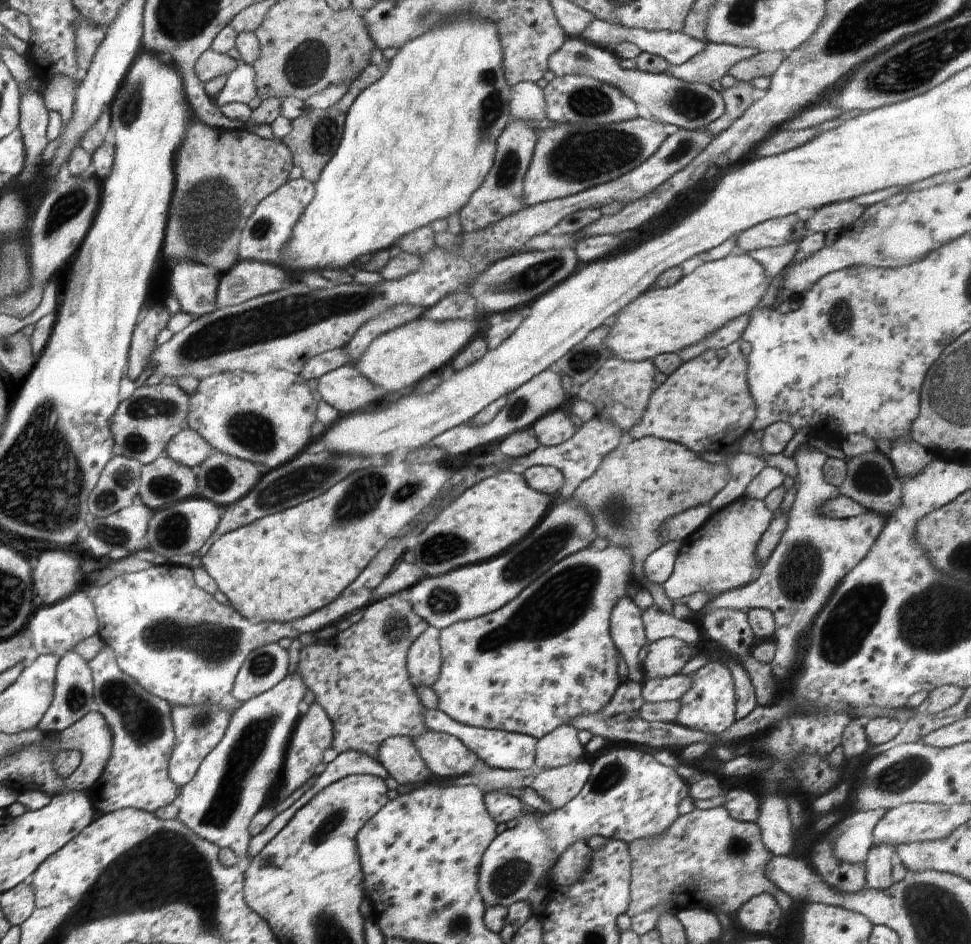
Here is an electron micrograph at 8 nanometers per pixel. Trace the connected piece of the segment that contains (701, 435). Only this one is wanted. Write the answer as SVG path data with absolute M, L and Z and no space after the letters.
M740 338L726 348L706 350L681 363L676 372L655 387L640 422L627 432L630 438L650 436L668 440L699 455L704 452L729 453L732 444L750 430L756 416L755 400L752 400L746 382L748 359L740 350L742 342Z

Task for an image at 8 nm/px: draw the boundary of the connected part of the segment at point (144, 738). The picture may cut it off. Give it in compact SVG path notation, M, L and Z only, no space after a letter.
M112 646L103 648L89 661L95 680L94 701L97 712L105 717L113 732L113 753L104 774L88 790L94 810L104 815L119 809L133 807L154 813L174 803L180 788L169 778L168 766L175 750L175 730L171 720L171 707L146 692L128 673L122 672Z

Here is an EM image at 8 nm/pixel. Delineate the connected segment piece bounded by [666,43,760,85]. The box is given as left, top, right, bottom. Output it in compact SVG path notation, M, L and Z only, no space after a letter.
M710 43L701 54L694 56L685 64L670 66L666 74L686 83L710 85L727 75L732 65L758 53L759 50L752 47Z

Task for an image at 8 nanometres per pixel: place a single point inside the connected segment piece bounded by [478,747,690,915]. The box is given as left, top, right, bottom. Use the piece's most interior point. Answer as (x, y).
(630, 795)

